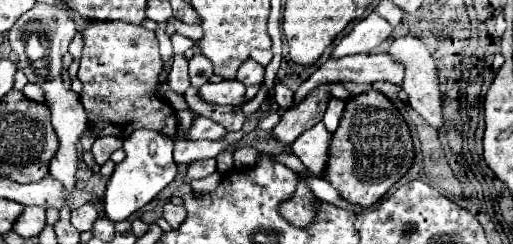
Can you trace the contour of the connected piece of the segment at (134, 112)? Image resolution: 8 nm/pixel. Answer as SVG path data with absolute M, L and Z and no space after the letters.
M93 22L83 30L85 46L79 66L83 90L79 100L87 112L87 132L93 138L117 136L125 140L139 128L161 132L173 138L177 134L177 118L173 106L157 96L163 58L153 30L123 22Z

